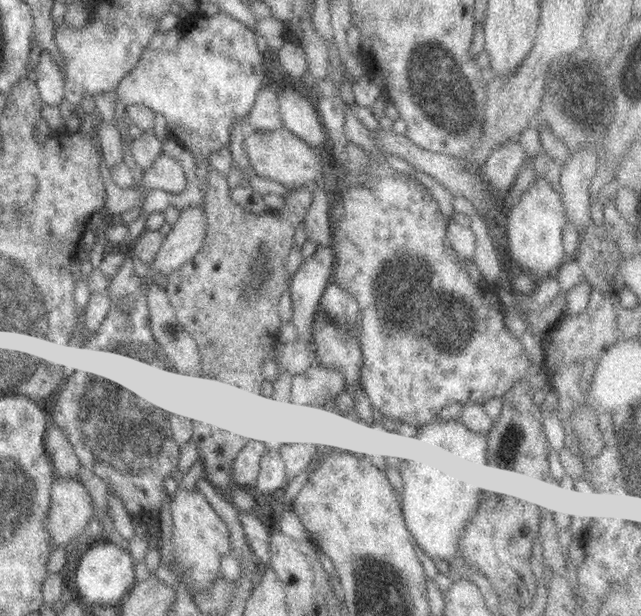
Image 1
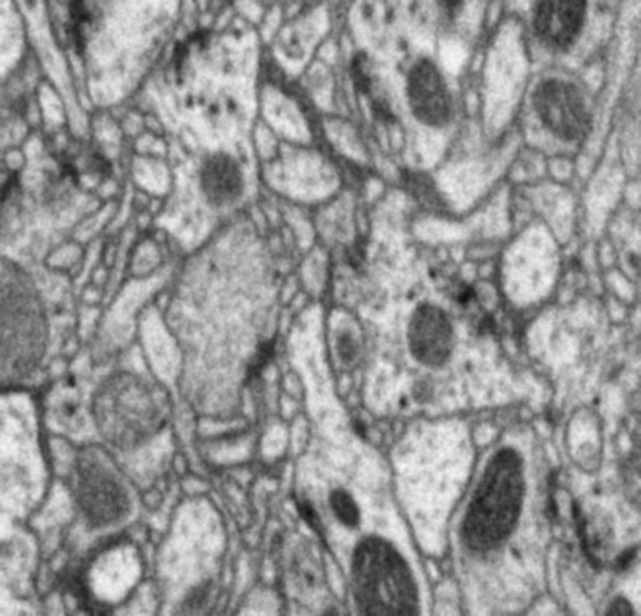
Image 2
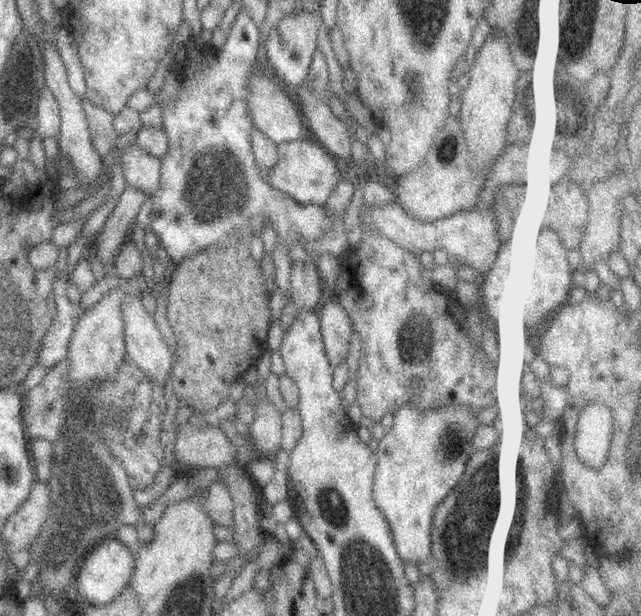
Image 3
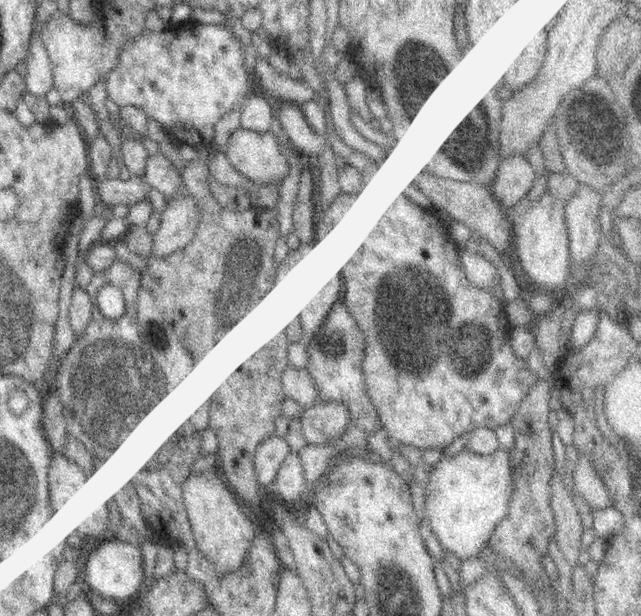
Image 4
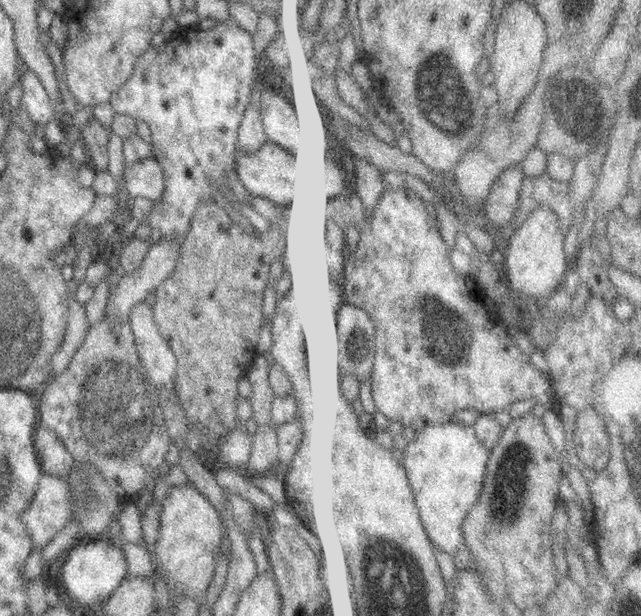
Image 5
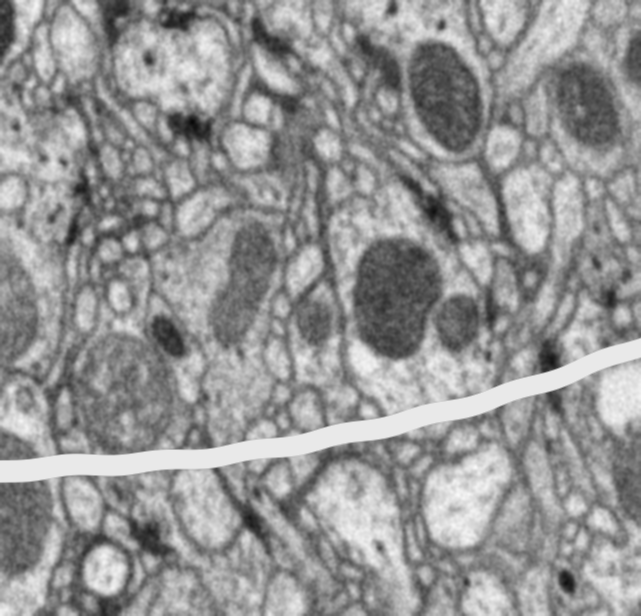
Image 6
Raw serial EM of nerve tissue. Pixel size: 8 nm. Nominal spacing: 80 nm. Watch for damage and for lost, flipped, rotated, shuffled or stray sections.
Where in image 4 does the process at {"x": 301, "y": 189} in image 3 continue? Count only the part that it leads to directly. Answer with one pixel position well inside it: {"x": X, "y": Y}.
{"x": 255, "y": 156}

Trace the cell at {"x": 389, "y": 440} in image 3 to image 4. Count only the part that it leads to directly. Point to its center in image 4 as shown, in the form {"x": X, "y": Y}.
{"x": 467, "y": 494}

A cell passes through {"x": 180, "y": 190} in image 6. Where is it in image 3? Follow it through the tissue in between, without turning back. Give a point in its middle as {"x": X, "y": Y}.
{"x": 141, "y": 171}

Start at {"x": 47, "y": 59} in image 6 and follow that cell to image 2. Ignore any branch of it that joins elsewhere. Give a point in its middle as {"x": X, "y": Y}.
{"x": 52, "y": 111}

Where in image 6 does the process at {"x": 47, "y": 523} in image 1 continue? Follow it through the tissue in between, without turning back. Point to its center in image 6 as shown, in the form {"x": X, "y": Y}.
{"x": 84, "y": 507}

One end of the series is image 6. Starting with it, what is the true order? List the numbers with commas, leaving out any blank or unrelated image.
6, 4, 1, 5, 2, 3

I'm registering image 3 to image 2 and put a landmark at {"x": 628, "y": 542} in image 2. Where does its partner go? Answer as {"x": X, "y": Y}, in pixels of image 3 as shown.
{"x": 630, "y": 542}

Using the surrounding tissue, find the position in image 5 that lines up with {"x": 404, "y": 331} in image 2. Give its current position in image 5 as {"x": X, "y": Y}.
{"x": 413, "y": 330}

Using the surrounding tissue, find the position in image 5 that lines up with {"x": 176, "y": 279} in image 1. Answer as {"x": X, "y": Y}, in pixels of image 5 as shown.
{"x": 160, "y": 290}

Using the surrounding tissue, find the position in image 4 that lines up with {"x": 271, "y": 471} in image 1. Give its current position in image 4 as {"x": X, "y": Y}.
{"x": 290, "y": 468}

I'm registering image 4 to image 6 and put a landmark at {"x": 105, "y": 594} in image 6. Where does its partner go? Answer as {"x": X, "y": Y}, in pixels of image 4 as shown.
{"x": 112, "y": 591}

